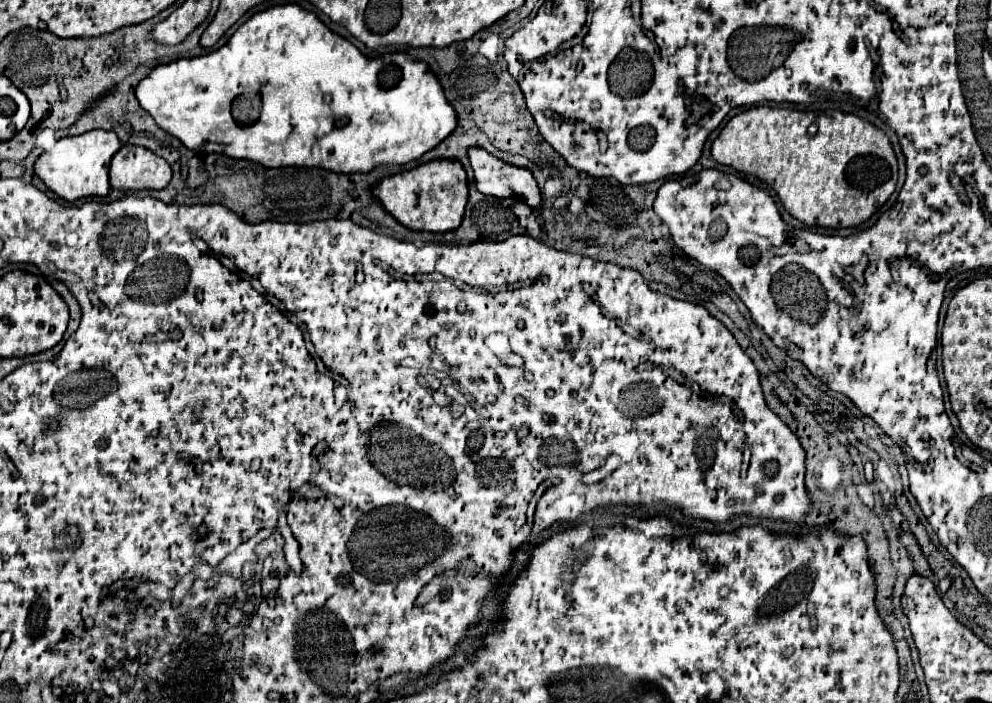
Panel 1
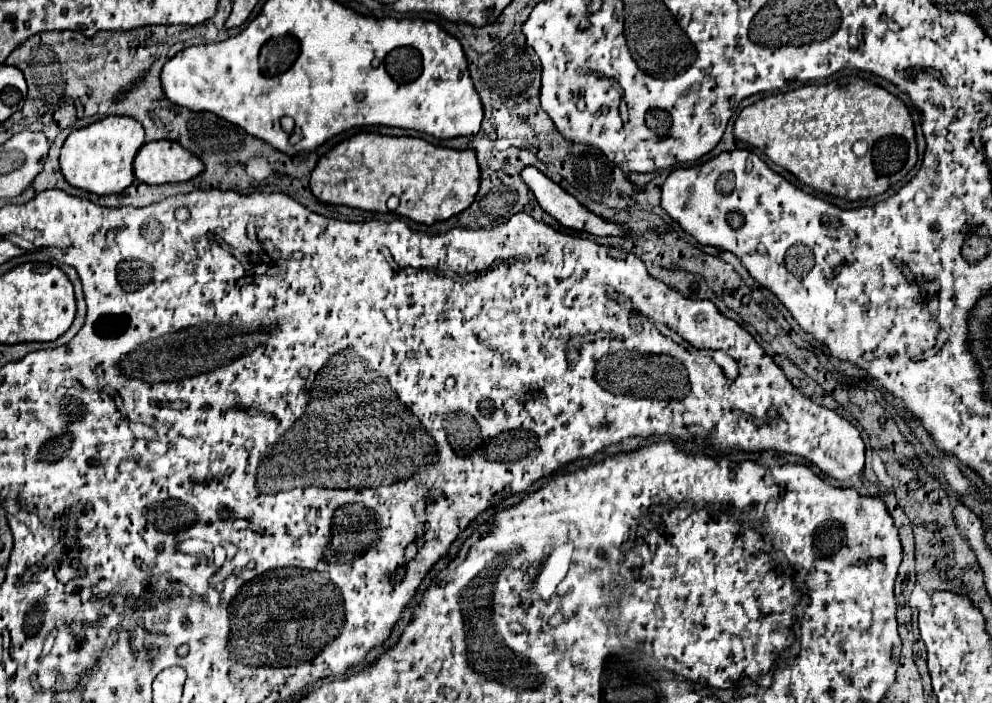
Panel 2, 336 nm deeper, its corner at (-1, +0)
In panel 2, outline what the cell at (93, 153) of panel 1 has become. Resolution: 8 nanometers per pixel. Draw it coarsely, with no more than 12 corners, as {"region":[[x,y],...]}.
{"region":[[108,116],[70,132],[60,170],[74,188],[120,194],[146,138]]}

